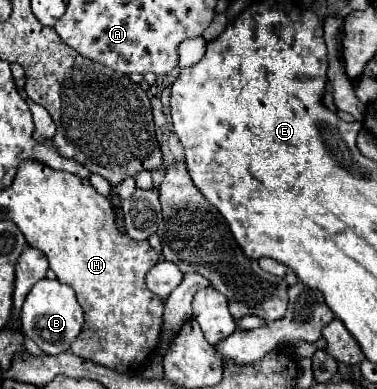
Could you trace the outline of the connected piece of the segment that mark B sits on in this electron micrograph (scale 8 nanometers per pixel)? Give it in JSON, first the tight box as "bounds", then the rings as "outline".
{"bounds":[21,279,83,355],"outline":[[[41,279],[35,283],[35,287],[29,291],[25,303],[23,303],[23,313],[21,313],[21,325],[23,333],[31,337],[41,351],[49,355],[57,355],[67,351],[75,341],[75,337],[81,333],[83,327],[83,309],[77,303],[75,291],[57,279]]]}

